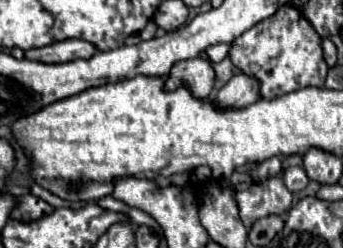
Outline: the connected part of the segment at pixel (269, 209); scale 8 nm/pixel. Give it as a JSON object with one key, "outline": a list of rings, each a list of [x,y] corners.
{"outline":[[[282,177],[256,181],[246,191],[236,193],[240,219],[248,229],[266,215],[272,215],[272,213],[278,215],[278,213],[288,211],[293,204],[292,201],[293,194],[284,187]]]}

